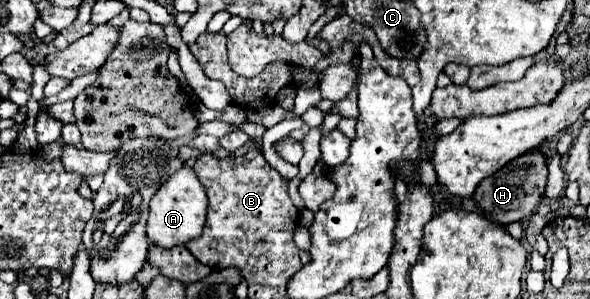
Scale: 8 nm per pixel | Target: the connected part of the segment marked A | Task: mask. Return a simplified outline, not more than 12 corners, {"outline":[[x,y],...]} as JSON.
{"outline":[[188,166],[150,200],[146,238],[190,242],[206,224],[206,190]]}

